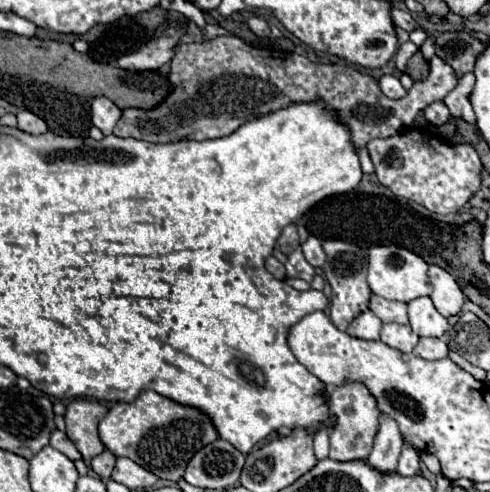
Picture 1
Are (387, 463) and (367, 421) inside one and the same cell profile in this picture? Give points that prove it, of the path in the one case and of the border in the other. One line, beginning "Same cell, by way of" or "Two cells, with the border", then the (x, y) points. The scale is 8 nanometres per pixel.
Two cells, with the border (368, 459), (369, 453), (372, 451), (374, 445), (376, 432), (378, 431), (378, 420), (379, 415), (381, 413)

